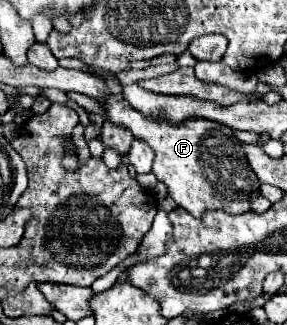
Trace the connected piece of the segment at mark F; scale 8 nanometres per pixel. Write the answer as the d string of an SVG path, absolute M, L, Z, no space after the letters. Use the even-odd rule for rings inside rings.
M111 98L105 108L111 122L127 126L135 138L143 138L153 148L153 174L167 186L175 204L189 210L191 216L203 218L207 210L215 208L233 216L251 210L251 200L255 194L259 196L261 182L243 154L243 142L235 138L229 126L203 118L191 118L191 122L183 122L183 126L171 126L167 122L159 122L157 118L143 118L143 114L131 110L123 98Z

